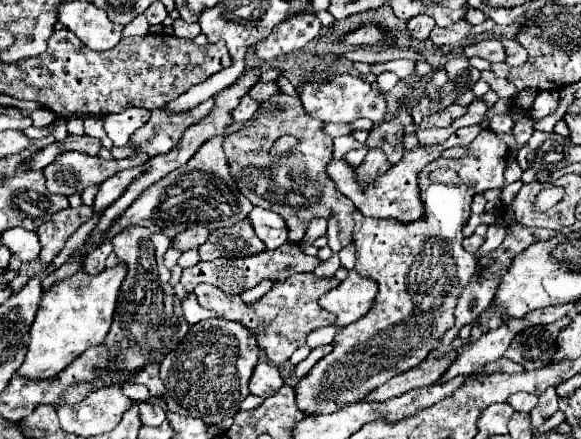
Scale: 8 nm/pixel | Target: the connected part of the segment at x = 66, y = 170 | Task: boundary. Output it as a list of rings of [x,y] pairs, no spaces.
[[[63,152],[57,156],[53,164],[43,168],[43,176],[47,180],[47,188],[53,194],[71,196],[91,184],[105,182],[109,176],[125,168],[141,166],[147,160],[149,156],[143,152],[123,158],[123,160],[109,160],[109,162],[99,156],[89,156],[81,152]]]

